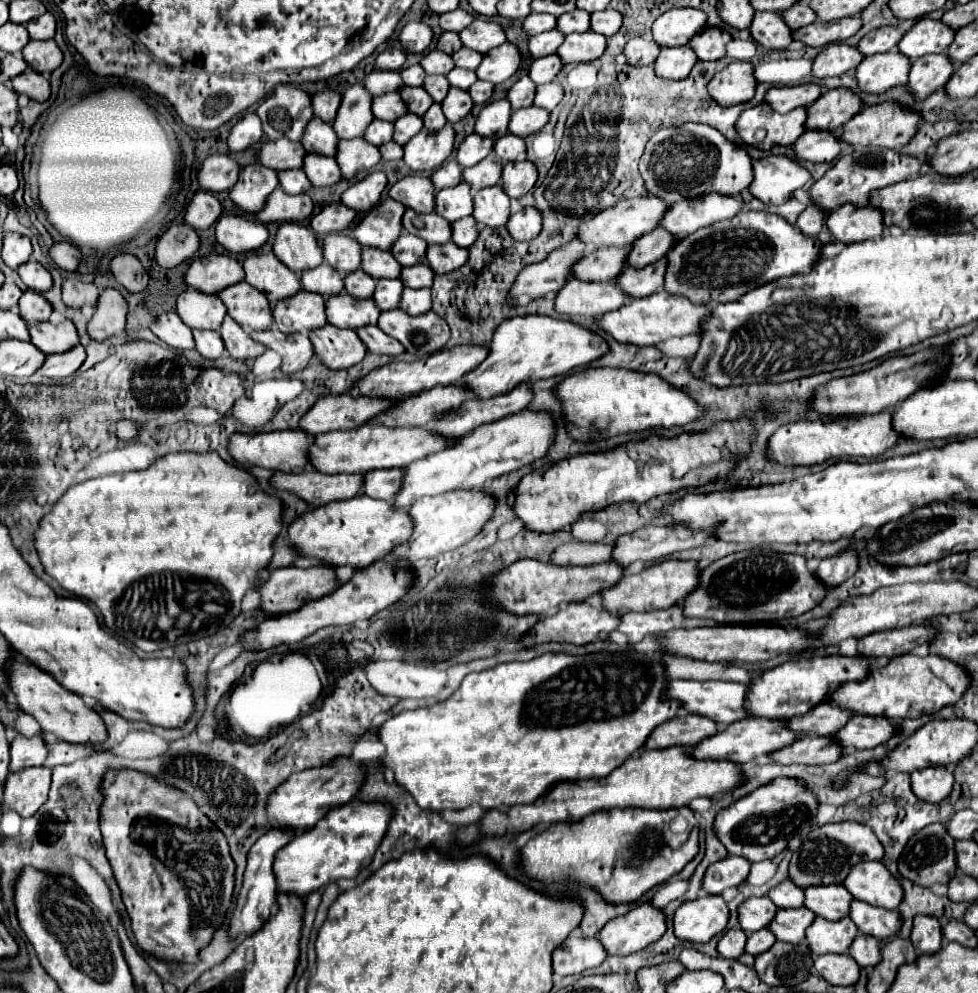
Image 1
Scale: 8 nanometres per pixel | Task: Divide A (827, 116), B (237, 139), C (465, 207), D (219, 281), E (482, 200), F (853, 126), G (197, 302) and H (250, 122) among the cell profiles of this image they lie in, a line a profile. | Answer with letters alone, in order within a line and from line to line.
A
B H
C
D
E
F
G

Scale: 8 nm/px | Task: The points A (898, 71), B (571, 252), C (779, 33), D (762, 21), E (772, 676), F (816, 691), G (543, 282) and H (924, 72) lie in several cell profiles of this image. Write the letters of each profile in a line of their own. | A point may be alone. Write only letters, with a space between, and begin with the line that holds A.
A
B G
C D
E F
H

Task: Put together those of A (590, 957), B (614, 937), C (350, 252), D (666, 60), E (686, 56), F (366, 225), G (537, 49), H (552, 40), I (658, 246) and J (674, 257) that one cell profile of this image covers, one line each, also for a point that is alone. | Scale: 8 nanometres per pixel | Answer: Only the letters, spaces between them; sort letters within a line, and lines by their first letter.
A
B
C
D E
F
G H
I
J

